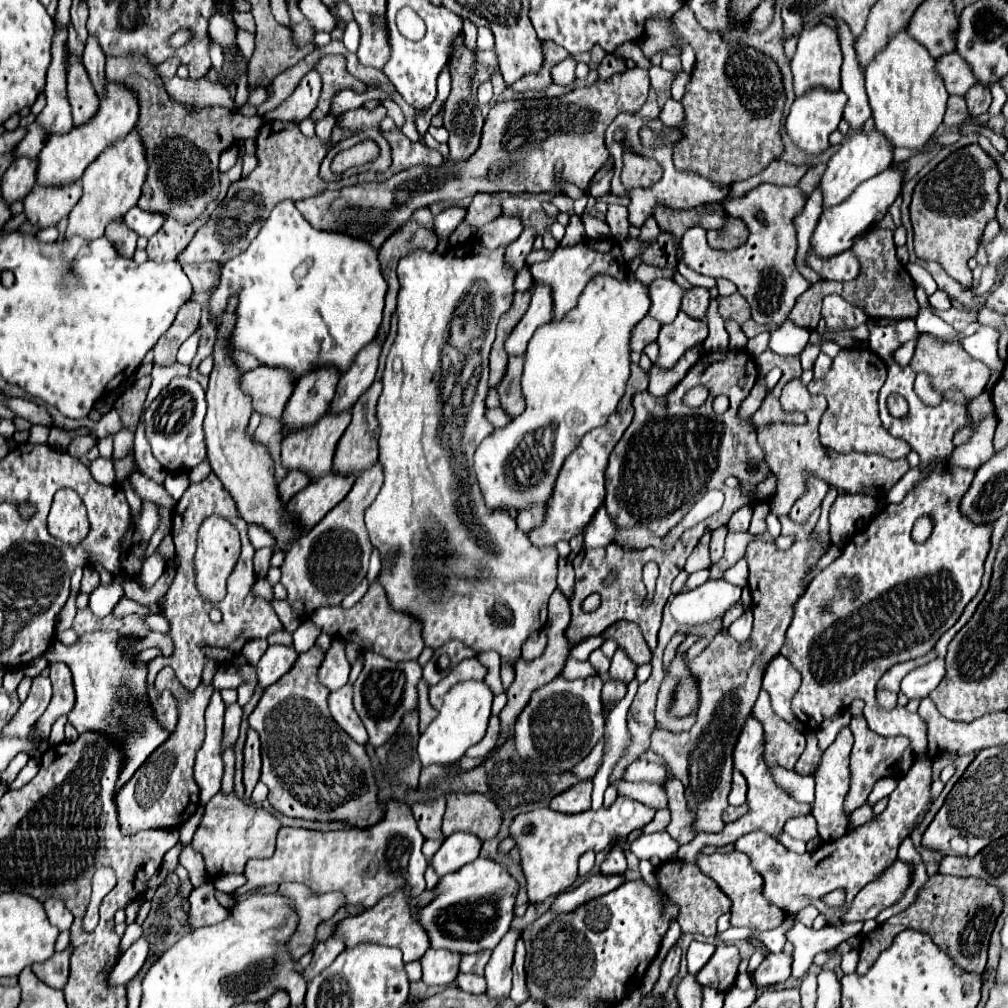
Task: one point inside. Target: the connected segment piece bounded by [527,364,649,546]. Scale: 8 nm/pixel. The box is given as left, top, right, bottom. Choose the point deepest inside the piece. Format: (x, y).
(579, 490)

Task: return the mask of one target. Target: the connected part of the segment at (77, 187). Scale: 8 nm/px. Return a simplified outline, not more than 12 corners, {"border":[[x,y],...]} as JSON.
{"border":[[81,182],[35,186],[25,198],[29,222],[47,228],[81,198]]}

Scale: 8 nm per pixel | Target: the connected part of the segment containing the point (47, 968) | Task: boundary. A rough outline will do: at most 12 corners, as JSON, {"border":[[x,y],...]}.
{"border":[[71,948],[31,968],[41,982],[63,988]]}

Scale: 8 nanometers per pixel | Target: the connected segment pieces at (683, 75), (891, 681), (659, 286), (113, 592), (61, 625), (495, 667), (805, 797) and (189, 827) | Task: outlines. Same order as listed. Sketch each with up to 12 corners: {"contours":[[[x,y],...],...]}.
{"contours":[[[677,72],[673,88],[673,100],[681,100],[685,94],[687,72]],[[937,652],[893,666],[879,680],[879,688],[899,692],[901,680],[917,666],[937,658]],[[673,278],[649,284],[649,316],[673,322],[683,288]],[[121,582],[101,584],[91,592],[89,608],[105,618],[125,596]],[[71,592],[59,613],[56,633],[72,627],[78,611],[77,593]],[[497,652],[479,654],[487,668],[493,694],[505,692],[500,678],[501,659]],[[771,768],[797,802],[815,802],[813,778]],[[203,806],[181,824],[179,844],[187,846],[203,816]]]}

